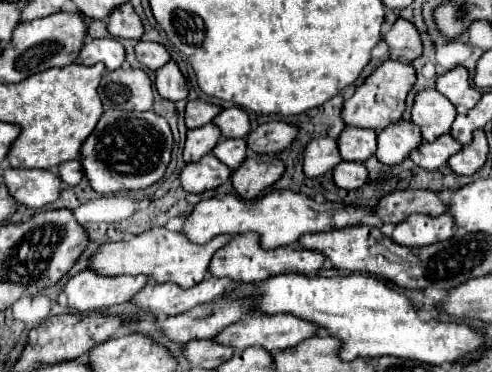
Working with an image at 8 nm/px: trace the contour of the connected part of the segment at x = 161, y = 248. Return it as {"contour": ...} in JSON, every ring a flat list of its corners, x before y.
{"contour":[[165,227,149,229,141,235,131,237,129,241,115,241,115,243,103,243,89,259,89,271,95,271,99,275,147,275,155,283,175,283,183,289,189,289,203,281,207,277,207,267,211,263,213,253,223,247,231,235,219,235,211,239,205,245,191,243,181,231,169,231]]}

